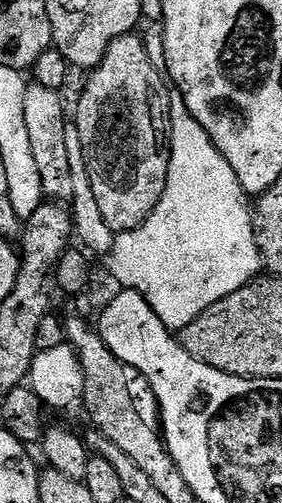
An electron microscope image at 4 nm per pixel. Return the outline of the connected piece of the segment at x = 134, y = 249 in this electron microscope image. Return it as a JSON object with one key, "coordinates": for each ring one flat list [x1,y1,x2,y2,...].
{"coordinates":[[172,86,168,93,172,127,168,137,172,157,166,190,158,206,142,226,138,226,133,232,117,235,115,245,106,257,106,263,121,289,132,288,142,294,142,298,146,298,154,314,162,318,169,330,179,330,194,322,194,318,214,306,214,302,234,294,251,280,257,279,262,272,262,261,252,229,250,200,242,190,234,170,230,170,230,162,222,158,210,134,202,130,202,122,198,122,198,118,194,118,194,114,186,110,186,102,180,91]]}

